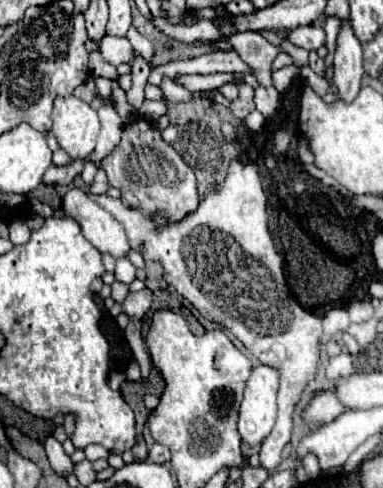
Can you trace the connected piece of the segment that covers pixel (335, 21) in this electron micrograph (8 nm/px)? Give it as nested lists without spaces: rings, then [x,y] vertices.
[[[327,16],[325,22],[323,22],[323,28],[325,28],[325,34],[327,34],[327,62],[333,60],[333,54],[335,54],[335,48],[337,48],[337,36],[339,36],[339,30],[341,30],[341,20],[337,16]]]

